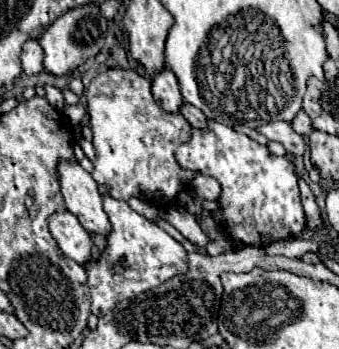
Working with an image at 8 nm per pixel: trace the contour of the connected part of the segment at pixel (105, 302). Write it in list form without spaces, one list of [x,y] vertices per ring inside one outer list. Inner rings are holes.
[[[107,195],[103,199],[103,209],[111,221],[111,231],[107,233],[107,245],[101,255],[87,261],[83,267],[87,271],[87,285],[91,291],[91,313],[97,317],[107,315],[119,301],[131,299],[137,293],[149,291],[177,273],[185,273],[187,251],[163,229],[135,213],[127,201],[113,199]]]

